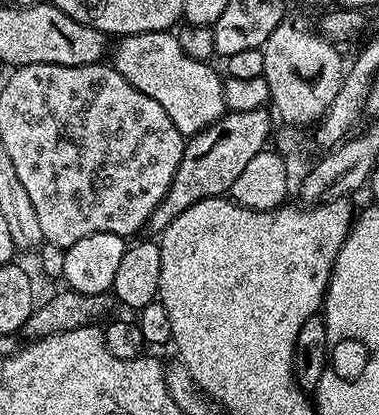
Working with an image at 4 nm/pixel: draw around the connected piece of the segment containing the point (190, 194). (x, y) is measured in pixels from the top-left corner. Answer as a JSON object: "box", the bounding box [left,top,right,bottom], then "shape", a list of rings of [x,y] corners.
{"box":[147,109,274,233],"shape":[[[251,109],[250,111],[229,111],[221,116],[219,121],[215,121],[207,129],[203,129],[198,135],[192,136],[186,142],[185,152],[179,161],[179,169],[175,169],[175,177],[171,181],[171,189],[167,189],[165,200],[162,201],[157,208],[151,213],[147,224],[148,230],[154,233],[164,231],[167,225],[171,225],[171,221],[175,221],[175,217],[179,217],[179,213],[183,213],[183,209],[191,209],[191,205],[195,205],[204,199],[215,199],[224,196],[231,189],[231,185],[235,185],[235,180],[239,177],[239,173],[243,173],[243,169],[255,157],[255,153],[266,150],[268,141],[271,139],[271,132],[274,130],[274,120],[269,120],[270,112],[265,109]]]}

